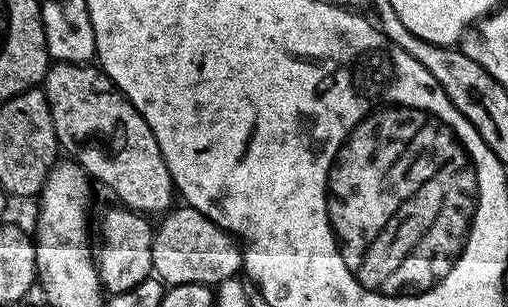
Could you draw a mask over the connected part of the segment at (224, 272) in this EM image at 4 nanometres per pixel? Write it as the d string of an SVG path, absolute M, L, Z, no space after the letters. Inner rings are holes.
M178 204L159 222L162 223L157 223L154 232L152 264L154 274L167 287L204 284L214 288L224 280L239 277L243 251L239 239L208 220L208 216L196 212L196 208Z

